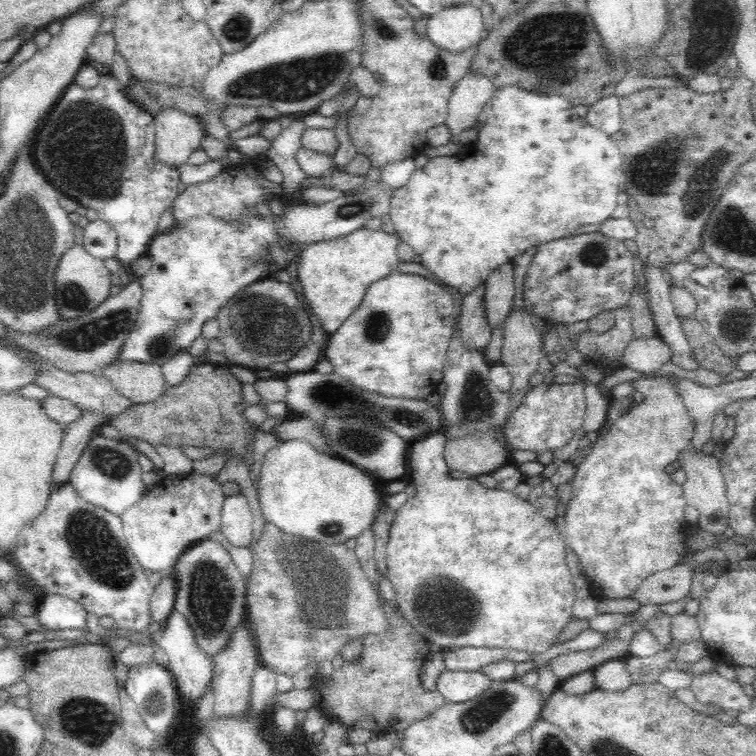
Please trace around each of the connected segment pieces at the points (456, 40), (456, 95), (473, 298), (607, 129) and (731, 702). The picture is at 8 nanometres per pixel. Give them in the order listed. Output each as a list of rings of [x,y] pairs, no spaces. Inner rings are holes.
[[[479,2],[444,8],[429,16],[426,35],[432,43],[448,51],[460,52],[480,42],[483,31]]]
[[[472,71],[456,84],[448,100],[448,118],[444,122],[452,131],[450,142],[457,144],[462,130],[475,127],[480,112],[495,90],[490,78]]]
[[[485,283],[476,285],[468,294],[463,295],[456,325],[466,347],[484,349],[492,338],[492,327],[484,311]]]
[[[606,96],[588,107],[586,120],[607,135],[614,134],[621,123],[619,97]]]
[[[714,670],[692,675],[690,691],[700,704],[710,708],[720,706],[724,711],[743,713],[752,706],[752,699],[746,696],[740,683],[732,682]]]

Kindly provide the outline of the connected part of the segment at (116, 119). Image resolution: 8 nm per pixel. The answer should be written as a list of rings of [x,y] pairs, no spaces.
[[[102,75],[100,82],[94,88],[82,88],[76,83],[68,84],[68,88],[64,88],[59,100],[45,114],[45,117],[38,125],[38,130],[35,131],[34,142],[32,144],[32,155],[34,161],[40,168],[40,171],[52,181],[59,191],[62,191],[66,196],[76,199],[82,207],[94,209],[98,212],[98,217],[106,221],[117,232],[117,251],[115,257],[121,262],[121,265],[127,269],[130,274],[132,262],[146,254],[148,245],[152,237],[158,233],[158,220],[166,211],[173,206],[174,200],[180,194],[178,186],[180,186],[180,177],[178,168],[172,168],[167,164],[162,164],[155,160],[155,120],[152,114],[146,112],[136,102],[132,102],[125,94],[124,89],[120,88],[118,82],[110,75]]]

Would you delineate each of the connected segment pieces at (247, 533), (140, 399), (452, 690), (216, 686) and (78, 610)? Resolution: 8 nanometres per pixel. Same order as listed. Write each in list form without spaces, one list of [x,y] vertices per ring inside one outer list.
[[[244,494],[228,496],[222,504],[222,526],[219,530],[235,547],[250,548],[252,512]]]
[[[116,361],[104,367],[101,373],[133,404],[152,402],[167,388],[161,364]]]
[[[446,669],[440,673],[435,689],[447,702],[466,702],[488,691],[492,681],[482,671]]]
[[[246,619],[242,620],[242,624],[234,630],[232,638],[228,640],[228,646],[212,656],[213,714],[217,718],[244,716],[248,712],[248,706],[250,706],[250,700],[252,699],[252,676],[254,676],[254,672],[259,666],[258,653],[254,644],[252,644],[252,638],[250,638],[248,629],[244,625],[245,621]]]
[[[54,593],[42,597],[36,608],[39,623],[47,630],[84,630],[88,610],[76,600]]]

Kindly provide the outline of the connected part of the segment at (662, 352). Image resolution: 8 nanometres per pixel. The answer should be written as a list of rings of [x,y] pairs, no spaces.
[[[659,337],[631,340],[623,352],[622,366],[643,373],[656,372],[671,359],[671,348]]]

